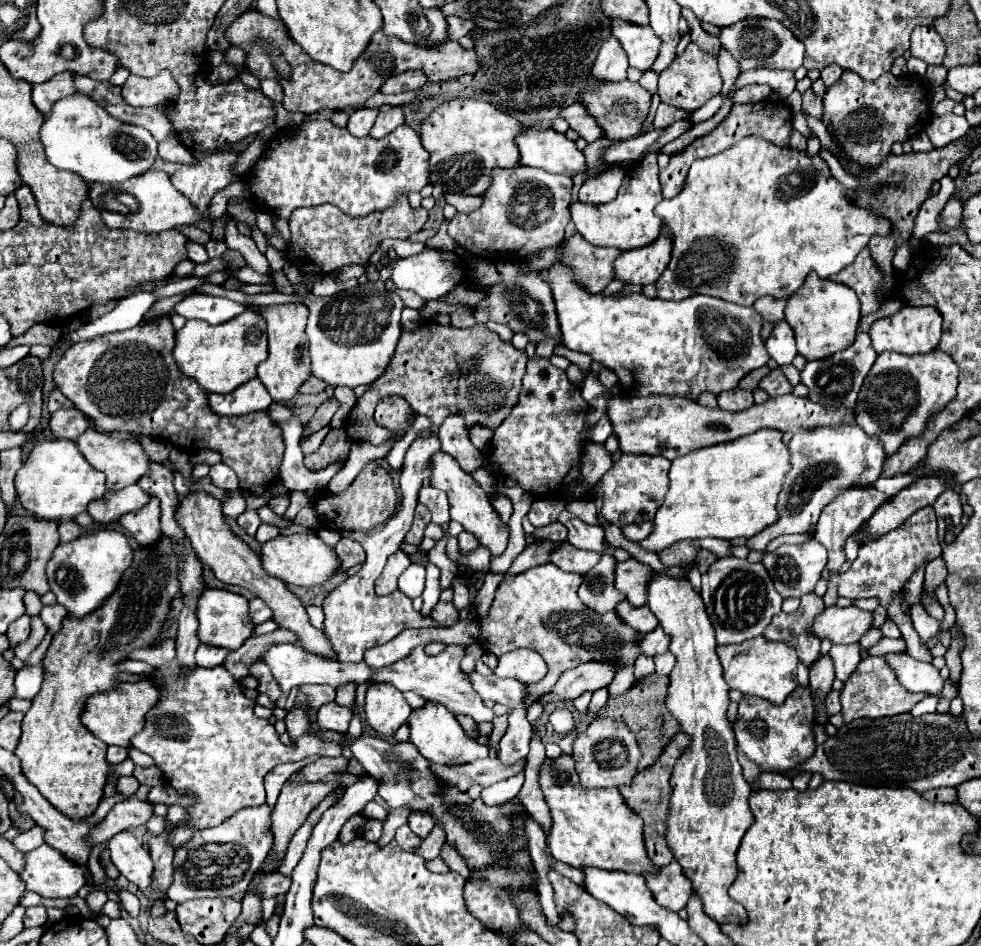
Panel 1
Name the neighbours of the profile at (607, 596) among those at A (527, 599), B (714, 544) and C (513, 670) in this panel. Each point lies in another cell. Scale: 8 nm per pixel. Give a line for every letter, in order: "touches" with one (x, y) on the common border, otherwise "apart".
A: touches (587, 605)
B: apart
C: apart

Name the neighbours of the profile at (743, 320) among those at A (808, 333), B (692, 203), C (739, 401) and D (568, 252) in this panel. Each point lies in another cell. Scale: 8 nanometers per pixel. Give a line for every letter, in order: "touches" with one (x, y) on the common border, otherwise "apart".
A: apart
B: touches (706, 295)
C: touches (726, 390)
D: touches (577, 283)

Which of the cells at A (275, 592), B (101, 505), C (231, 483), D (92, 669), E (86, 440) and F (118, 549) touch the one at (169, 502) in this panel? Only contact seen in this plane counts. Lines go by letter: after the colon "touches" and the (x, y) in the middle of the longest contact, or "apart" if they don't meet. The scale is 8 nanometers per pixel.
A: touches (179, 523)
B: touches (145, 490)
C: apart
D: touches (172, 540)
E: touches (146, 474)
F: apart

